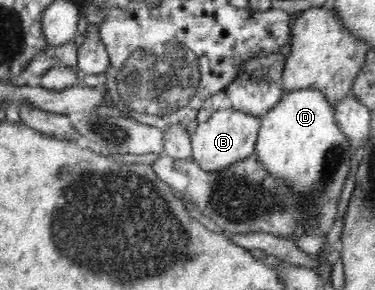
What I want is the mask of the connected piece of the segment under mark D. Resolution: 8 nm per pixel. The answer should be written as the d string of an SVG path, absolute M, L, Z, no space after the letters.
M300 89L283 95L275 107L261 116L253 154L267 176L285 184L289 194L297 200L299 212L303 214L297 219L303 230L301 235L326 237L335 222L341 219L339 200L352 168L352 153L349 140L339 130L333 113L325 94L315 89Z

